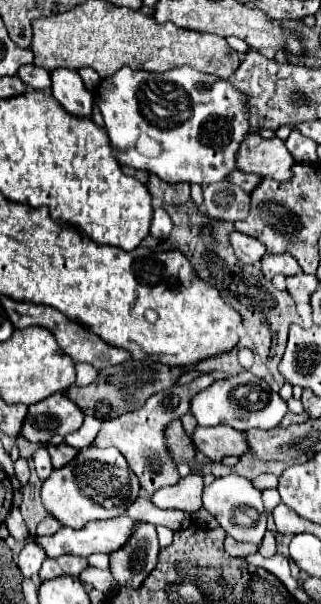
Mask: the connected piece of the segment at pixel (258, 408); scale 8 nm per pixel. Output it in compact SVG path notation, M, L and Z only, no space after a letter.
M239 371L235 375L217 379L205 391L199 391L191 399L191 413L201 427L215 427L215 425L229 425L237 431L247 429L273 429L281 423L283 415L287 413L287 403L279 397L279 393L271 391L269 383L251 371Z

